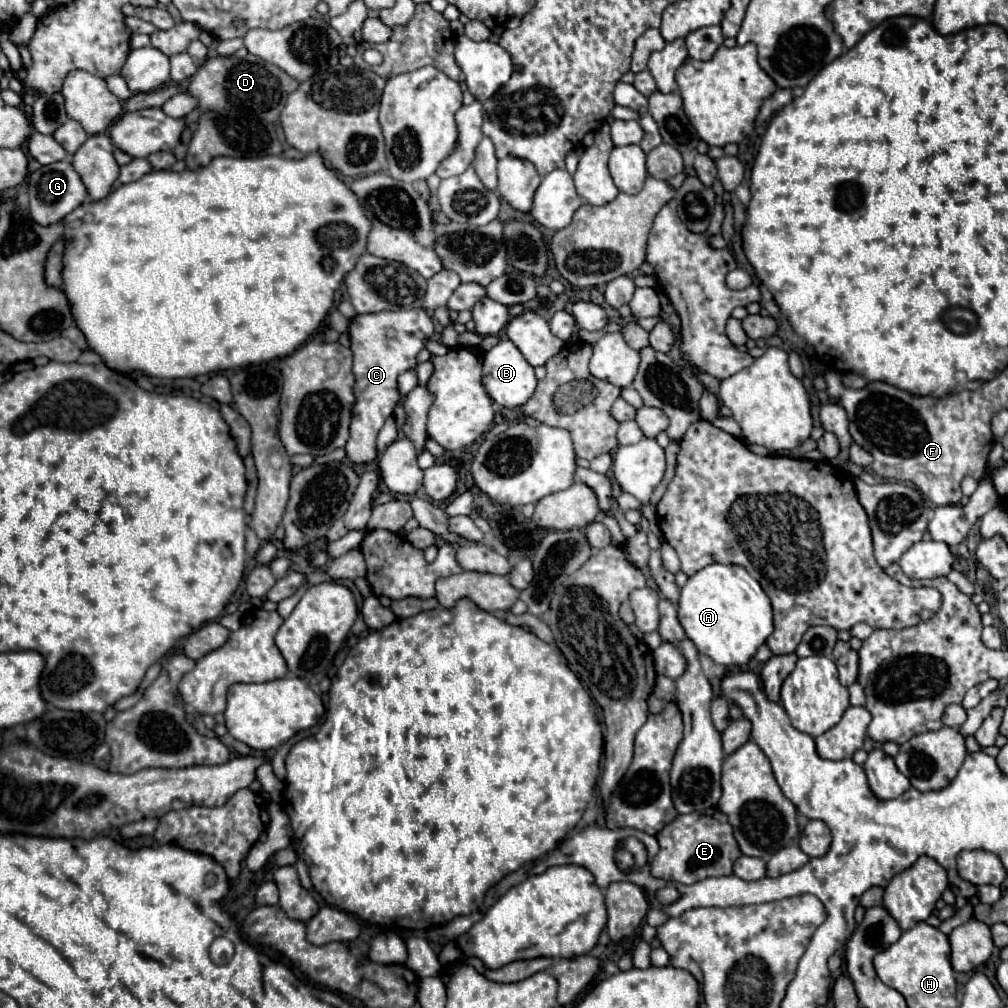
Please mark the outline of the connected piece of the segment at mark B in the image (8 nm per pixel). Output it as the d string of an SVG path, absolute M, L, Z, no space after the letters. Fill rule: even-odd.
M502 339L484 355L484 385L494 403L510 409L520 407L532 397L536 383L538 381L534 375L534 367L526 363L524 355L518 351L518 347L514 347L514 343L510 343L510 339Z

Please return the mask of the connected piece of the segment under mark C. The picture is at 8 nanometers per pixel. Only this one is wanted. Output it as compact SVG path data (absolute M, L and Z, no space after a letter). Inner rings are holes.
M400 309L400 311L380 311L380 313L364 313L364 315L356 315L350 321L348 327L350 333L350 349L354 353L354 395L356 395L356 403L352 409L352 423L350 423L350 439L346 443L346 453L350 457L352 463L370 463L372 459L376 459L374 455L374 443L376 443L376 435L378 431L384 427L386 419L392 417L394 407L400 403L400 391L398 391L398 377L404 371L416 369L418 361L418 353L420 349L426 347L426 341L434 335L434 325L432 319L426 315L424 309ZM388 329L394 329L396 335L388 337Z

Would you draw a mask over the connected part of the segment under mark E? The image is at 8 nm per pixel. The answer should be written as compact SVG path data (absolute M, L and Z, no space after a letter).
M686 813L676 815L658 835L660 851L650 863L650 873L658 879L694 885L706 877L732 875L734 863L742 857L742 851L732 835L732 825L724 813L708 815L708 813Z

